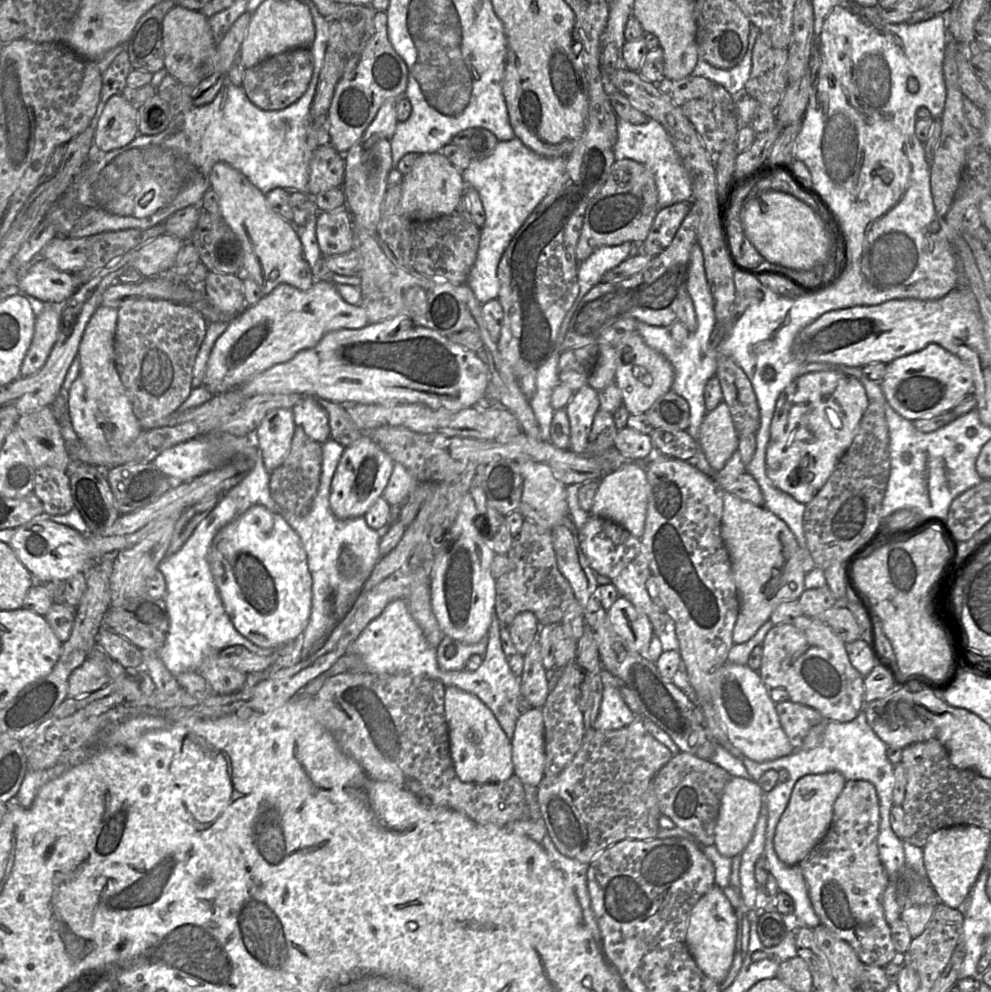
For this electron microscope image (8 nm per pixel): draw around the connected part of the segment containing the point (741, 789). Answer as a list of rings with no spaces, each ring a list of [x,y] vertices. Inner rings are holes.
[[[734,776],[727,783],[721,798],[721,805],[714,830],[714,845],[720,854],[728,858],[733,858],[744,851],[757,823],[763,794],[764,792],[758,785],[758,782],[750,778]]]

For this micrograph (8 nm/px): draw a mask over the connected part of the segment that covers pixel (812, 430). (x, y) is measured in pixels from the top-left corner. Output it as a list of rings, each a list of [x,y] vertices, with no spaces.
[[[827,370],[797,377],[780,393],[771,421],[765,468],[774,487],[808,504],[850,447],[868,404],[864,386],[851,375]]]

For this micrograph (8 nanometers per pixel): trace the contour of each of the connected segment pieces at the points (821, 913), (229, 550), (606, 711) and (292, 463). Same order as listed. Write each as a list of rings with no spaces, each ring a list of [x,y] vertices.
[[[864,780],[847,781],[834,803],[827,834],[798,866],[820,924],[847,942],[864,965],[884,969],[891,963],[896,950],[883,909],[889,878],[878,850],[879,825],[879,798],[875,787]]]
[[[253,505],[215,536],[209,551],[210,569],[225,611],[235,629],[262,649],[274,649],[300,638],[312,607],[312,577],[301,539],[284,517]]]
[[[607,669],[601,671],[603,696],[599,715],[593,728],[596,730],[618,730],[636,721],[636,714],[624,702],[620,689],[623,681]]]
[[[295,427],[289,453],[271,475],[270,494],[279,509],[298,517],[305,516],[316,496],[322,469],[322,446],[309,438],[300,427]]]

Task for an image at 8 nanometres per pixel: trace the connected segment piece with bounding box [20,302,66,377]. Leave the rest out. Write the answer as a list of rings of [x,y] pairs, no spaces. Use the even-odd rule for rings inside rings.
[[[66,302],[62,304],[37,304],[34,335],[21,365],[21,377],[29,377],[35,375],[44,367],[58,338],[61,310],[65,303]]]

